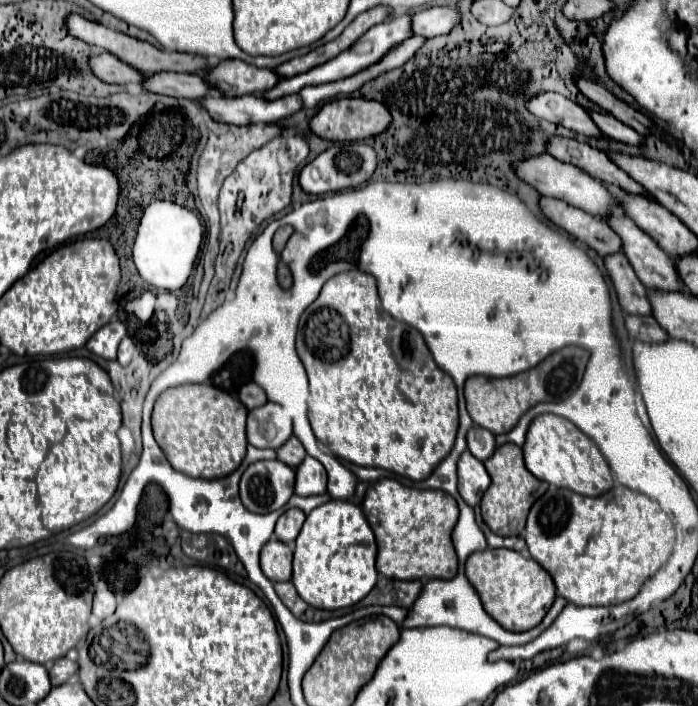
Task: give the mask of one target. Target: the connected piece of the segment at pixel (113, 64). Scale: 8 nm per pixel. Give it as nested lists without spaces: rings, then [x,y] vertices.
[[[107,51],[95,53],[91,57],[91,69],[93,69],[93,73],[97,73],[97,77],[101,77],[107,83],[127,85],[127,83],[143,83],[145,81],[145,75],[141,71],[123,63],[121,59],[117,59],[115,55],[111,55]]]

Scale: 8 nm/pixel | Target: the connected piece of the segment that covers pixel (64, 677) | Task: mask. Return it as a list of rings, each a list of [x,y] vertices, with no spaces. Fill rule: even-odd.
[[[67,657],[57,659],[57,661],[49,667],[49,677],[51,677],[51,681],[53,681],[53,687],[67,683],[77,671],[79,671],[79,665],[77,665],[77,663],[69,661]]]

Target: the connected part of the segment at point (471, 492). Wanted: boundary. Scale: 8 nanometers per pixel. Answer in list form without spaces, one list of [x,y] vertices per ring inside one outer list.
[[[469,451],[461,455],[457,467],[459,467],[459,493],[467,505],[475,507],[481,501],[487,487],[491,485],[491,477],[483,467],[483,463],[475,459]]]

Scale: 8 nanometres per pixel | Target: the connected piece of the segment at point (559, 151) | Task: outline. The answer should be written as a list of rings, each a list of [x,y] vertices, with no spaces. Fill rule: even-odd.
[[[553,137],[549,139],[549,155],[573,163],[581,169],[585,169],[589,175],[597,177],[611,189],[621,189],[631,195],[641,195],[653,201],[653,197],[645,191],[643,185],[633,181],[623,169],[619,169],[603,151],[597,151],[589,147],[587,143],[579,143],[575,139],[563,139],[563,137]]]

